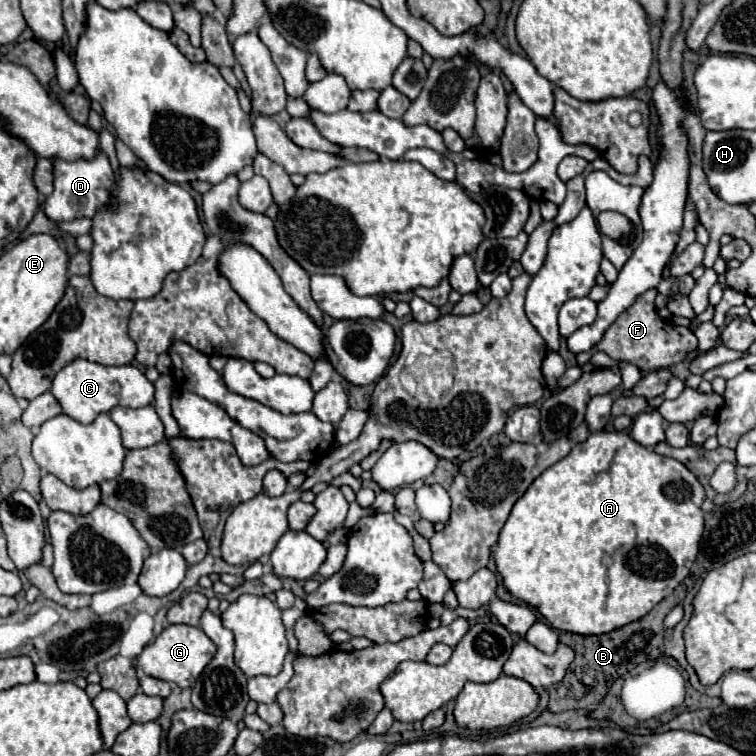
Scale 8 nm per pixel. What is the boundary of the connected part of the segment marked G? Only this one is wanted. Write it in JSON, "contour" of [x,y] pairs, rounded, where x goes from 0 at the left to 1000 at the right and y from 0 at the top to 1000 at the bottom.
{"contour":[[[229,825],[229,828],[221,828],[200,852],[189,857],[189,862],[179,873],[179,884],[194,894],[247,910],[247,907],[255,907],[255,902],[263,897],[263,892],[269,889],[269,884],[274,881],[282,865],[284,865],[284,852],[279,852],[276,841],[266,831]]]}

